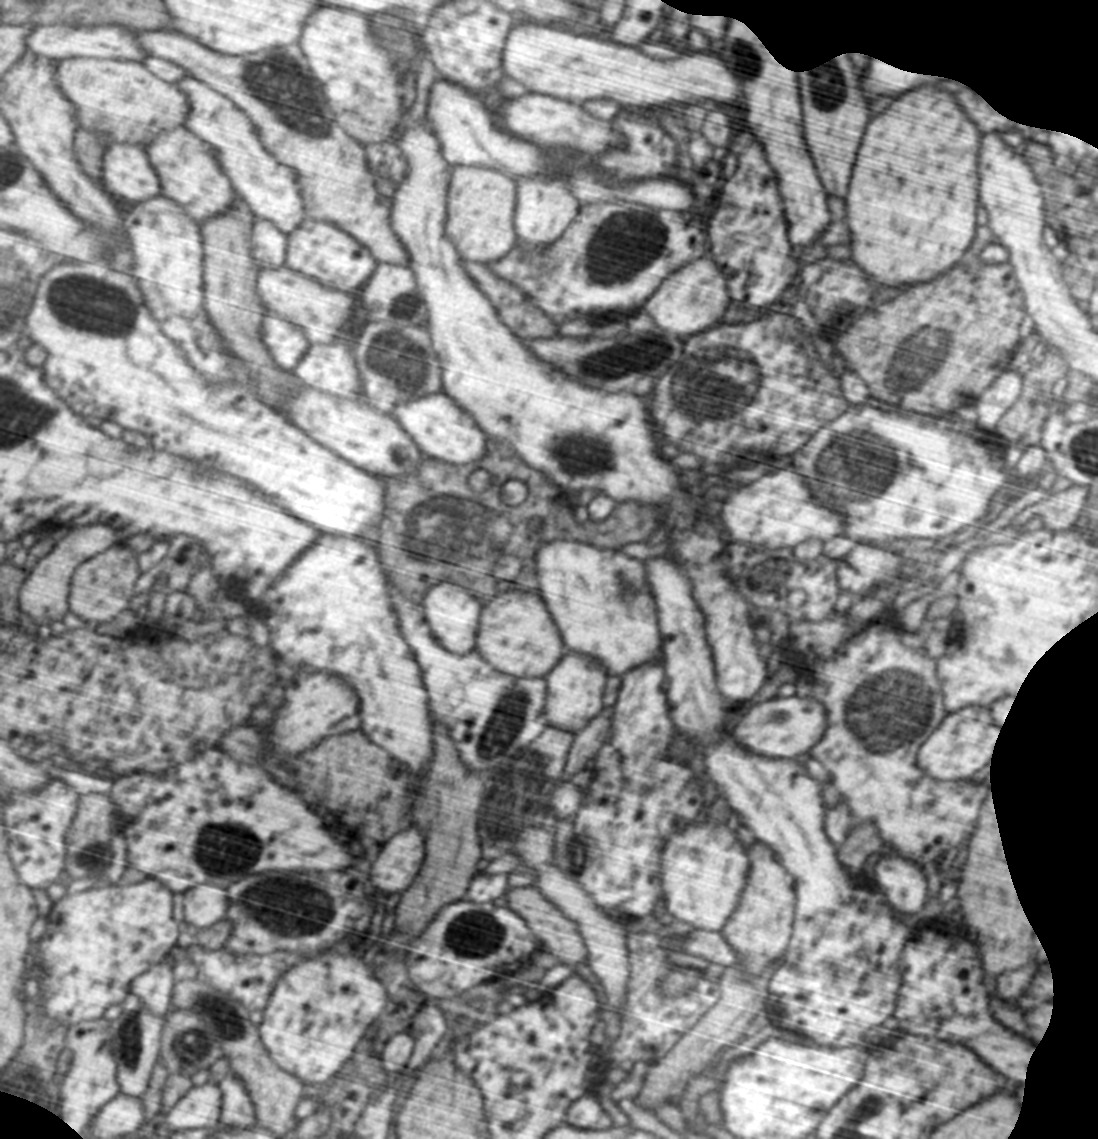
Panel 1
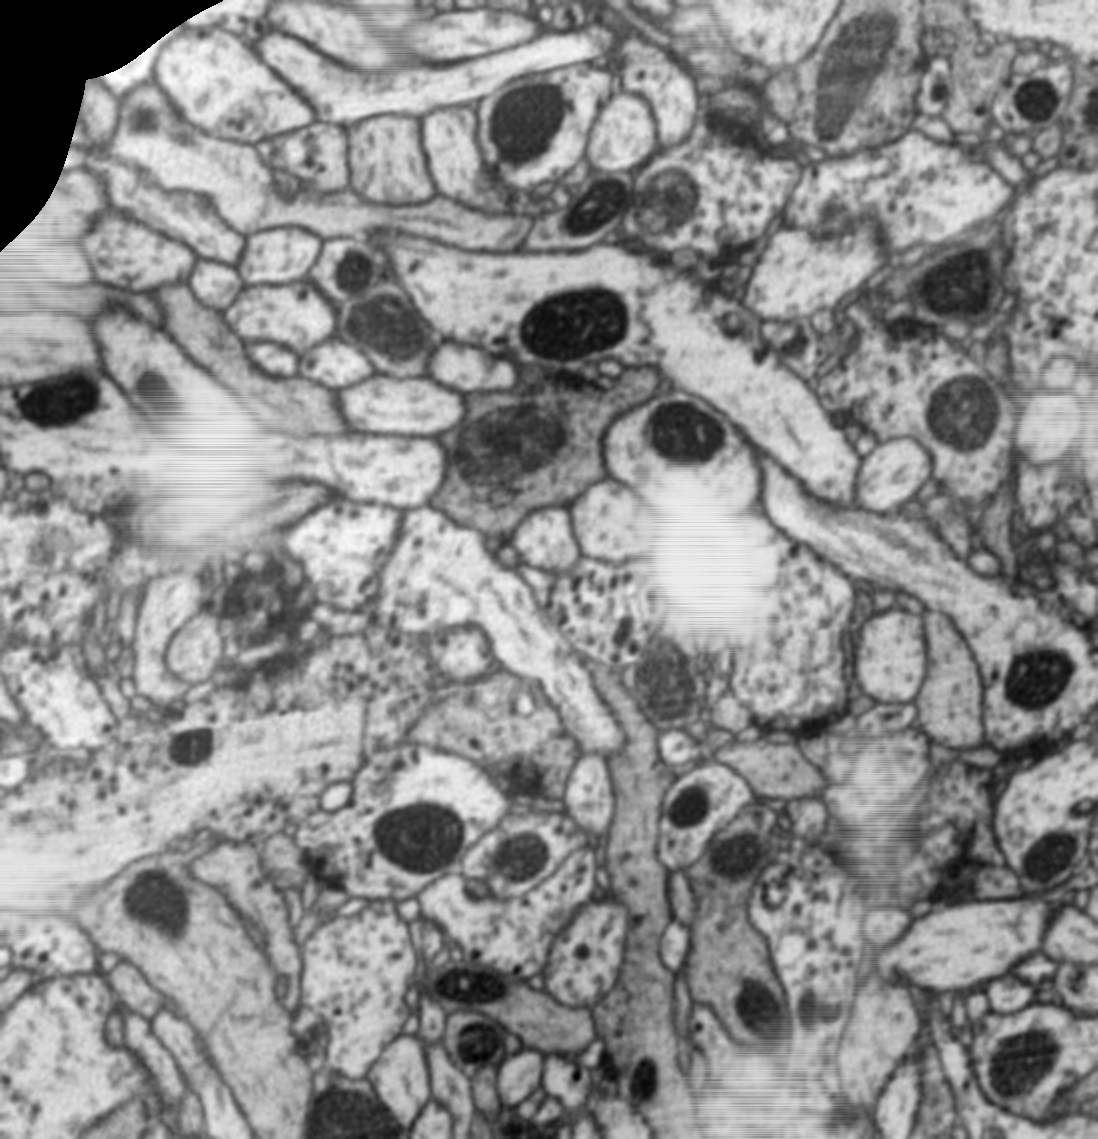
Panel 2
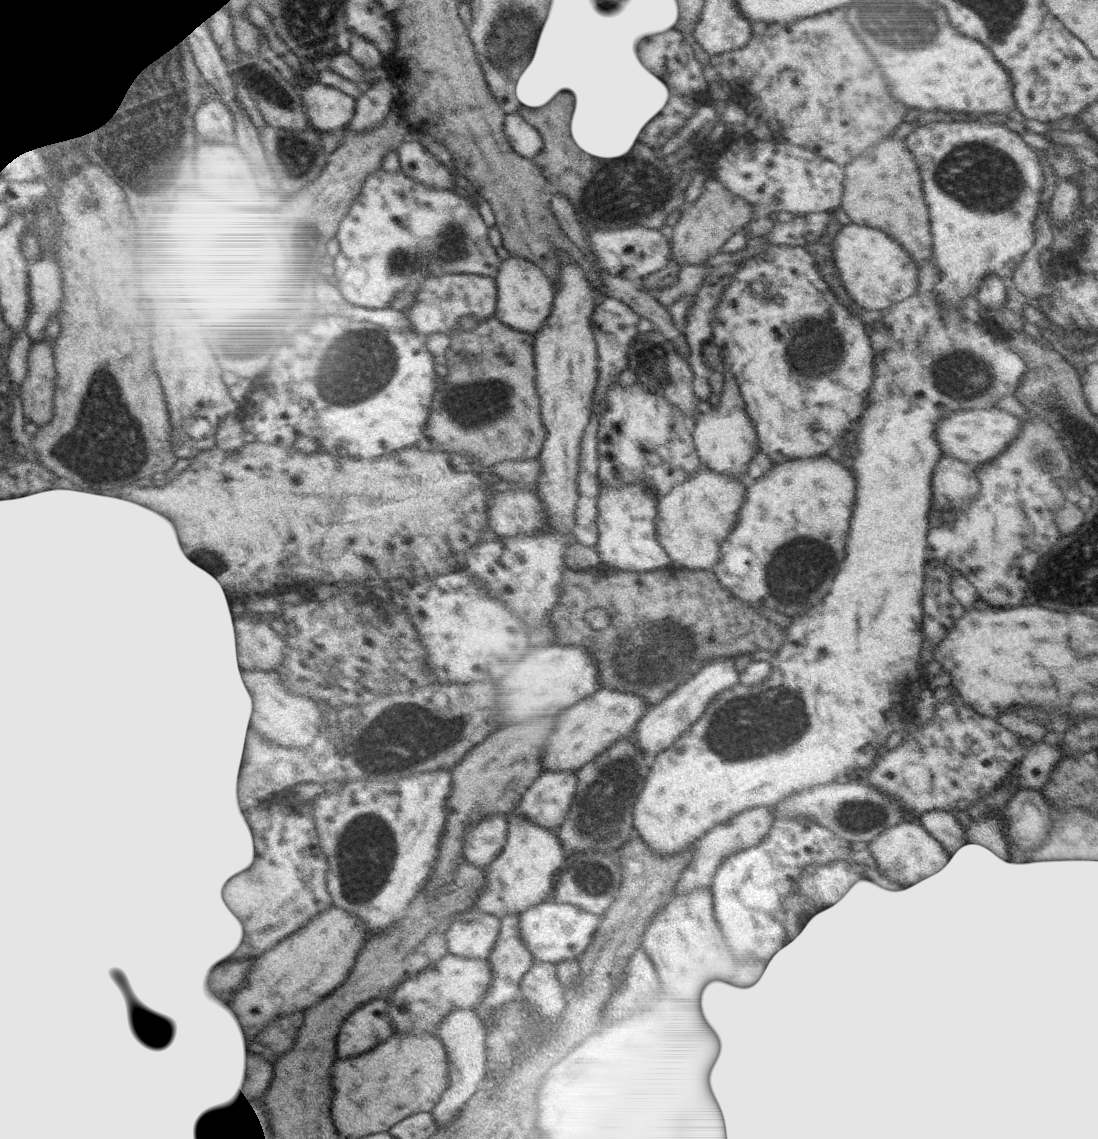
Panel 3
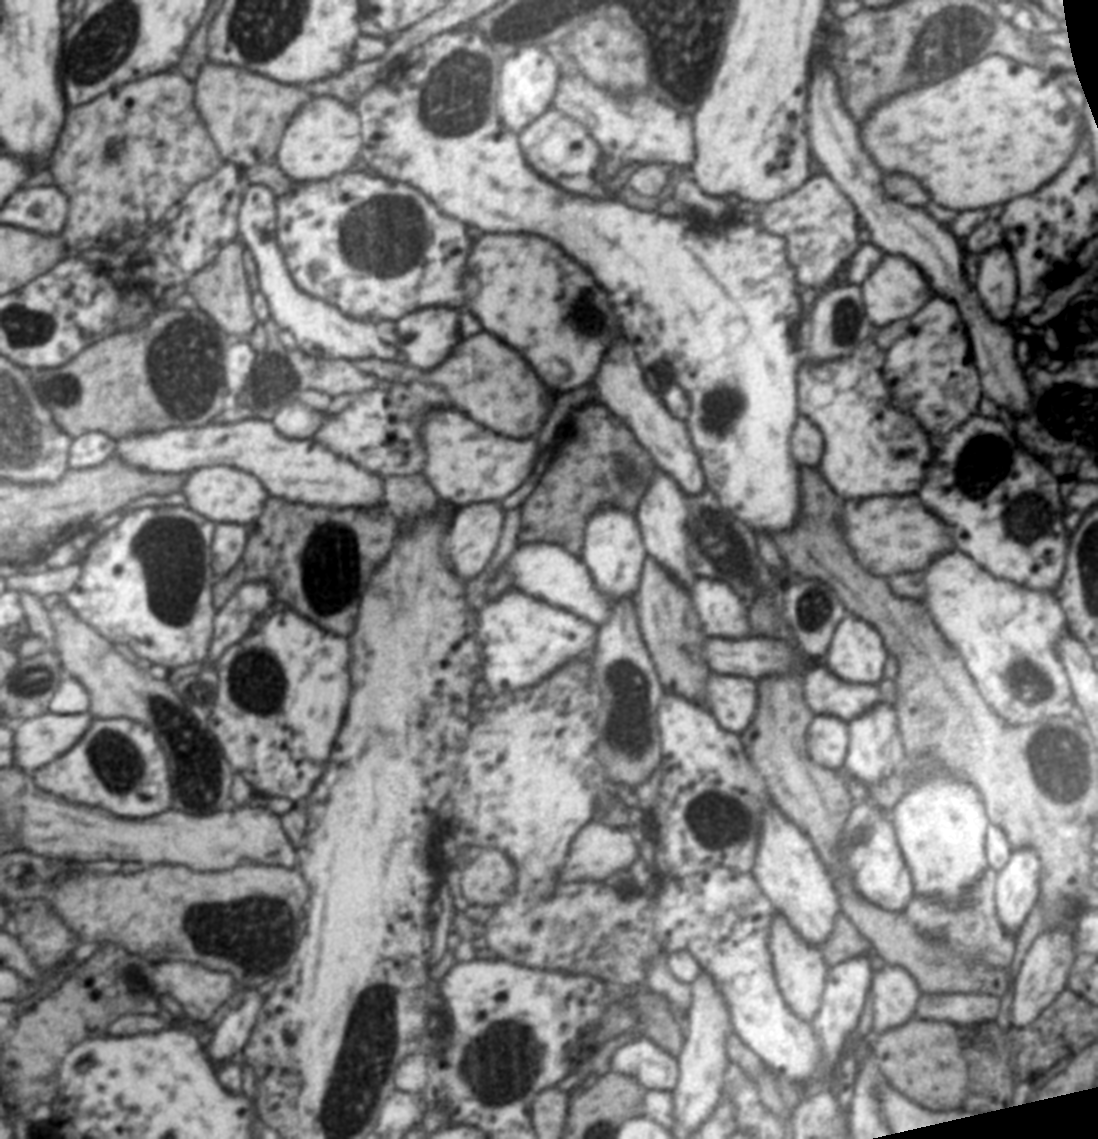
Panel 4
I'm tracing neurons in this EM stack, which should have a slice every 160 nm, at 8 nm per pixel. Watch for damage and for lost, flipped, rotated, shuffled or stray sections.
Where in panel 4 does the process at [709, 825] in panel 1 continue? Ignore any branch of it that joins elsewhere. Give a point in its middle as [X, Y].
[325, 136]

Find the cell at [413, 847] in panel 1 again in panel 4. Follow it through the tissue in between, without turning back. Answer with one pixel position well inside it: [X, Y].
[223, 496]

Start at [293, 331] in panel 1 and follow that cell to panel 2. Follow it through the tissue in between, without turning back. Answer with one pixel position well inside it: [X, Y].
[275, 360]

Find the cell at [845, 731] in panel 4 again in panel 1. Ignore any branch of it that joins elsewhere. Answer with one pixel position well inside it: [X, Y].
[268, 244]

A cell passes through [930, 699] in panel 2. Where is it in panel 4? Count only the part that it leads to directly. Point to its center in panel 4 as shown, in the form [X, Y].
[245, 114]

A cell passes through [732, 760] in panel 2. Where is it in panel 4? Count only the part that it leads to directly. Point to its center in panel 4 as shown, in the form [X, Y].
[221, 291]

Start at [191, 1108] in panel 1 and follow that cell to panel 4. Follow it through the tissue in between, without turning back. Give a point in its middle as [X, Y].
[6, 612]

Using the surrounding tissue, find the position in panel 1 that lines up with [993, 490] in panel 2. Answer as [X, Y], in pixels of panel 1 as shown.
[885, 783]

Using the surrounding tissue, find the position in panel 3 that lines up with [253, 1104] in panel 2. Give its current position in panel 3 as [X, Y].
[80, 222]

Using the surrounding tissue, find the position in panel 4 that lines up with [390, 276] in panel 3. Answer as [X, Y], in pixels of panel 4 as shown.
[183, 617]

